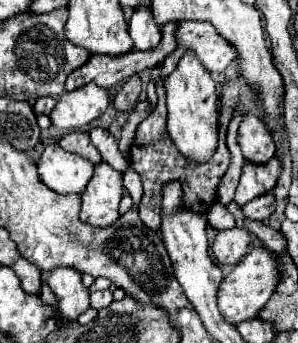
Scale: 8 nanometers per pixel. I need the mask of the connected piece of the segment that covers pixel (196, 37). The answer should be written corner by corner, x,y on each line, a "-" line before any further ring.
178,21
174,35
176,35
176,49
162,61
160,77
170,75
186,51
194,51
196,57
204,63
206,71
210,73
222,73
236,57
230,43
224,41
210,23

